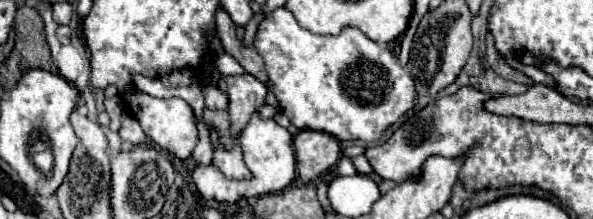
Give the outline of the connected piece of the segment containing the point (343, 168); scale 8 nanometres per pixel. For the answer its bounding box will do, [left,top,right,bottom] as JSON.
[331,156,356,176]

